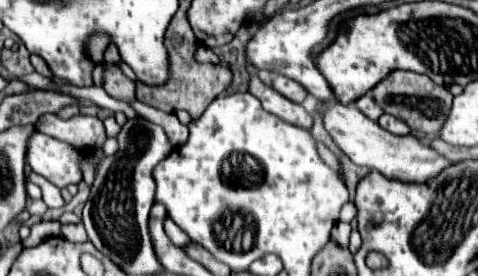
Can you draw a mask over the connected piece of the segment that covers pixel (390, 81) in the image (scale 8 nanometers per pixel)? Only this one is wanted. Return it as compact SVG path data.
M391 72L377 88L373 88L373 96L377 104L383 108L383 112L393 114L409 124L411 130L419 130L425 134L437 134L441 130L441 124L445 122L445 116L449 114L453 96L445 86L435 84L429 76L421 76L415 72Z

